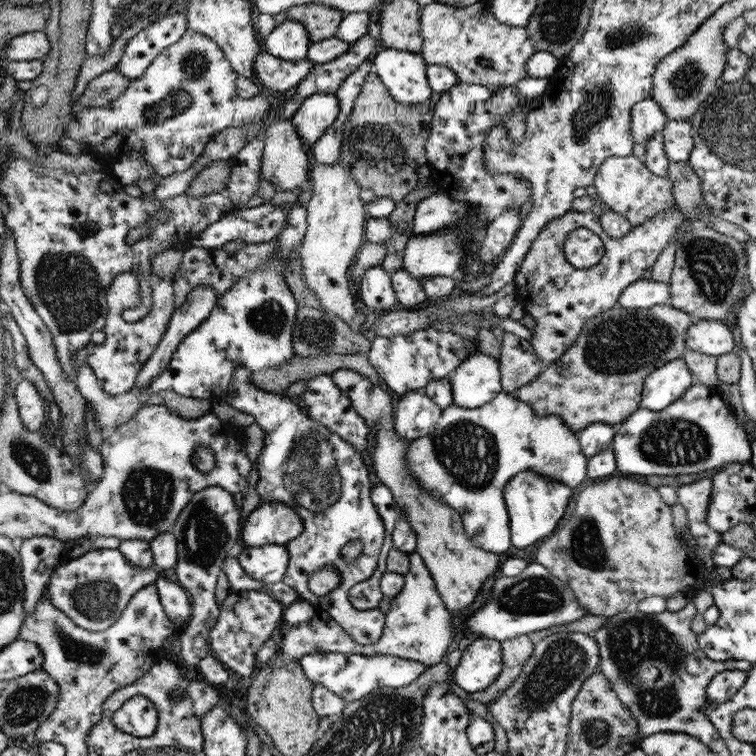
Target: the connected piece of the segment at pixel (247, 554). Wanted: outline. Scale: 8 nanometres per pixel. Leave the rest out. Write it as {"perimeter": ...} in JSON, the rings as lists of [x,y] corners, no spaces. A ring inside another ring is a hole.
{"perimeter":[[[284,545],[244,546],[237,558],[245,574],[271,585],[280,582],[288,572],[290,552]]]}

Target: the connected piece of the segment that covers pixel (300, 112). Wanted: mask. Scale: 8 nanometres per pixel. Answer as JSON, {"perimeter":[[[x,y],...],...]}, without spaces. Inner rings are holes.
{"perimeter":[[[312,93],[291,117],[294,129],[306,150],[314,148],[314,143],[333,126],[340,101],[335,93]]]}

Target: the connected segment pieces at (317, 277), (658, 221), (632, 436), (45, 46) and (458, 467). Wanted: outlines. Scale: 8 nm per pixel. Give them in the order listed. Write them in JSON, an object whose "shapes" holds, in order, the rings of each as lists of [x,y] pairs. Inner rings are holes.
{"shapes":[[[[341,159],[332,166],[315,164],[309,178],[314,192],[307,206],[307,230],[297,250],[304,269],[304,282],[312,292],[316,292],[324,311],[334,312],[351,325],[359,305],[348,287],[350,269],[365,242],[365,225],[369,218],[359,198],[362,188],[342,168]]],[[[673,206],[672,209],[669,209],[665,213],[664,217],[657,217],[656,219],[644,222],[644,225],[640,227],[633,227],[630,233],[622,238],[610,237],[602,229],[599,218],[591,211],[575,212],[571,209],[562,217],[548,222],[548,225],[534,239],[534,242],[532,242],[512,282],[517,304],[523,306],[525,312],[530,314],[536,323],[531,330],[532,337],[530,337],[529,341],[530,344],[532,344],[532,348],[534,348],[534,352],[536,352],[536,356],[540,358],[540,361],[545,366],[550,362],[558,360],[558,358],[568,350],[568,347],[574,344],[574,341],[579,337],[581,329],[588,320],[614,307],[614,305],[618,303],[622,291],[633,282],[636,282],[636,280],[642,279],[644,271],[653,267],[658,256],[663,252],[668,241],[672,239],[677,228],[679,228],[679,225],[684,220],[686,220],[684,214],[677,206]],[[576,228],[586,228],[600,237],[605,252],[599,264],[591,268],[580,269],[571,266],[570,262],[566,259],[563,250],[566,237]]],[[[692,385],[678,399],[662,410],[640,406],[617,427],[610,446],[616,457],[617,472],[640,476],[672,476],[698,474],[701,471],[723,469],[734,462],[750,462],[753,452],[745,428],[738,424],[734,411],[726,405],[718,390],[706,385]]],[[[44,30],[32,31],[12,37],[2,49],[10,61],[43,59],[50,53],[50,40]]],[[[502,392],[478,408],[462,408],[452,404],[442,410],[440,420],[430,434],[410,441],[405,466],[424,492],[440,498],[460,515],[464,531],[476,545],[491,553],[501,553],[512,546],[510,518],[504,500],[504,485],[510,478],[524,470],[532,470],[574,489],[587,480],[588,460],[577,440],[577,433],[562,417],[556,414],[536,415],[528,403]]]]}

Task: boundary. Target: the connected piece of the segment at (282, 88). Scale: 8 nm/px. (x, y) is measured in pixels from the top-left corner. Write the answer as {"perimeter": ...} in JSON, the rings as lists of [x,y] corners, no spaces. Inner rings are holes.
{"perimeter":[[[266,50],[260,52],[254,60],[256,77],[268,95],[295,90],[296,86],[313,72],[314,66],[308,58],[285,61],[272,56]]]}

